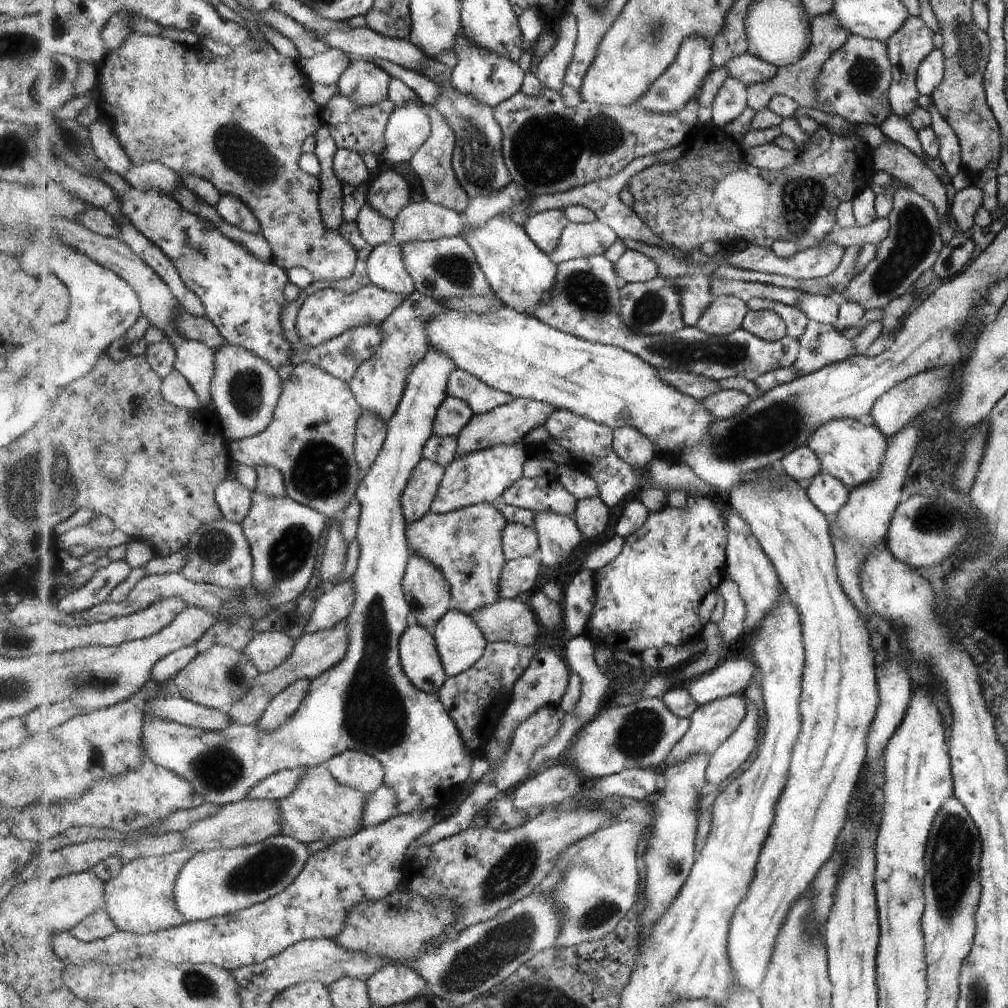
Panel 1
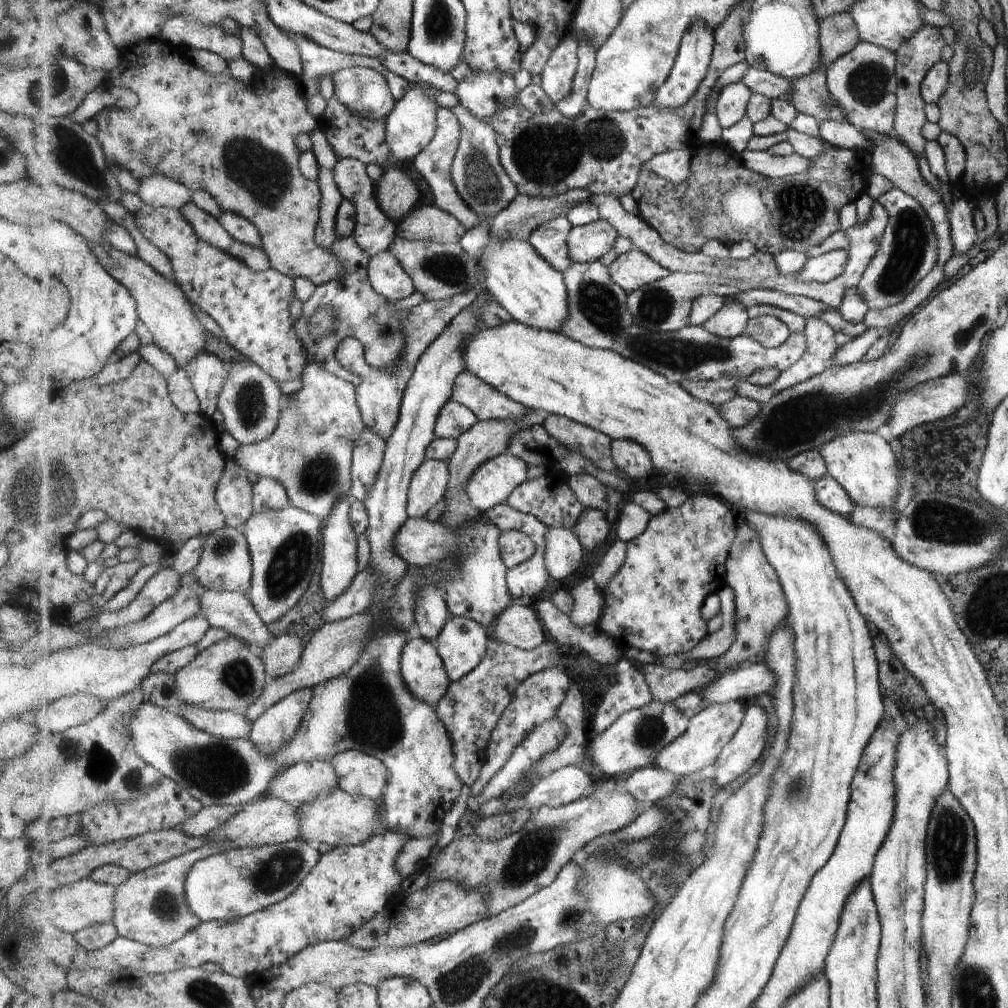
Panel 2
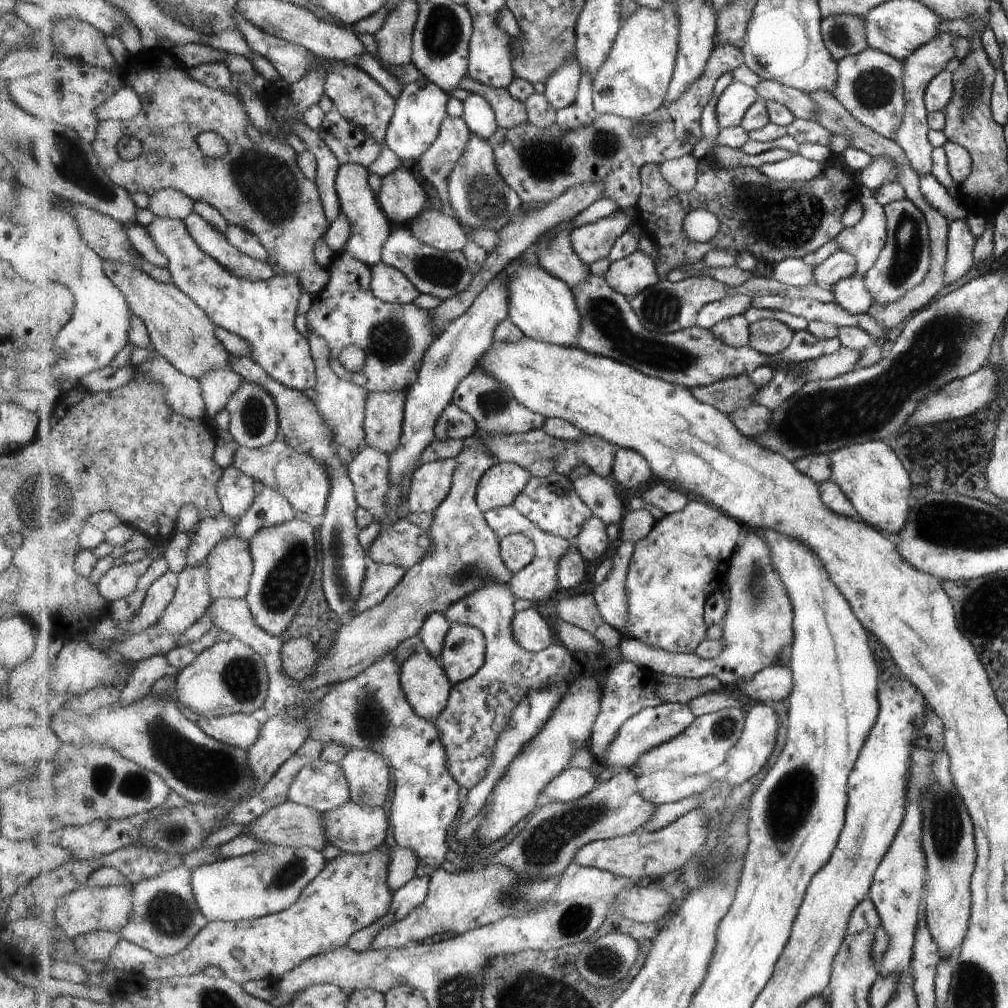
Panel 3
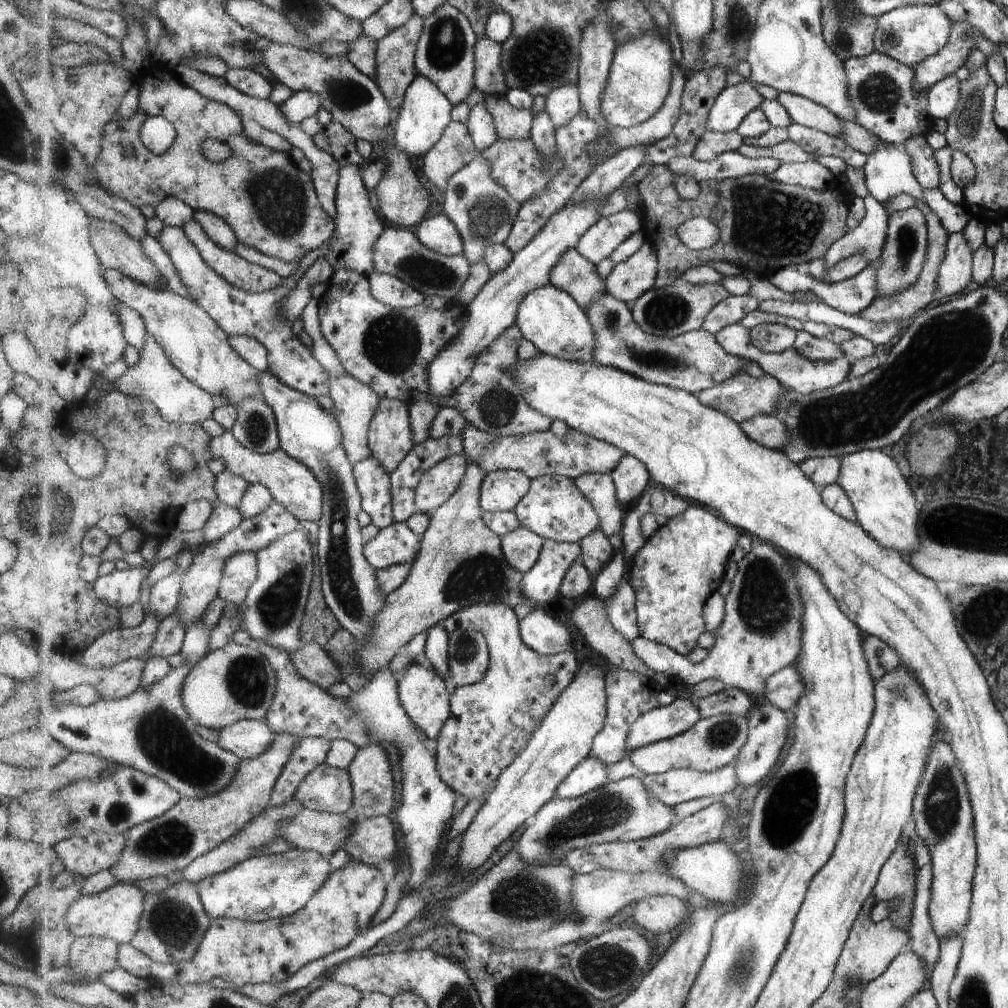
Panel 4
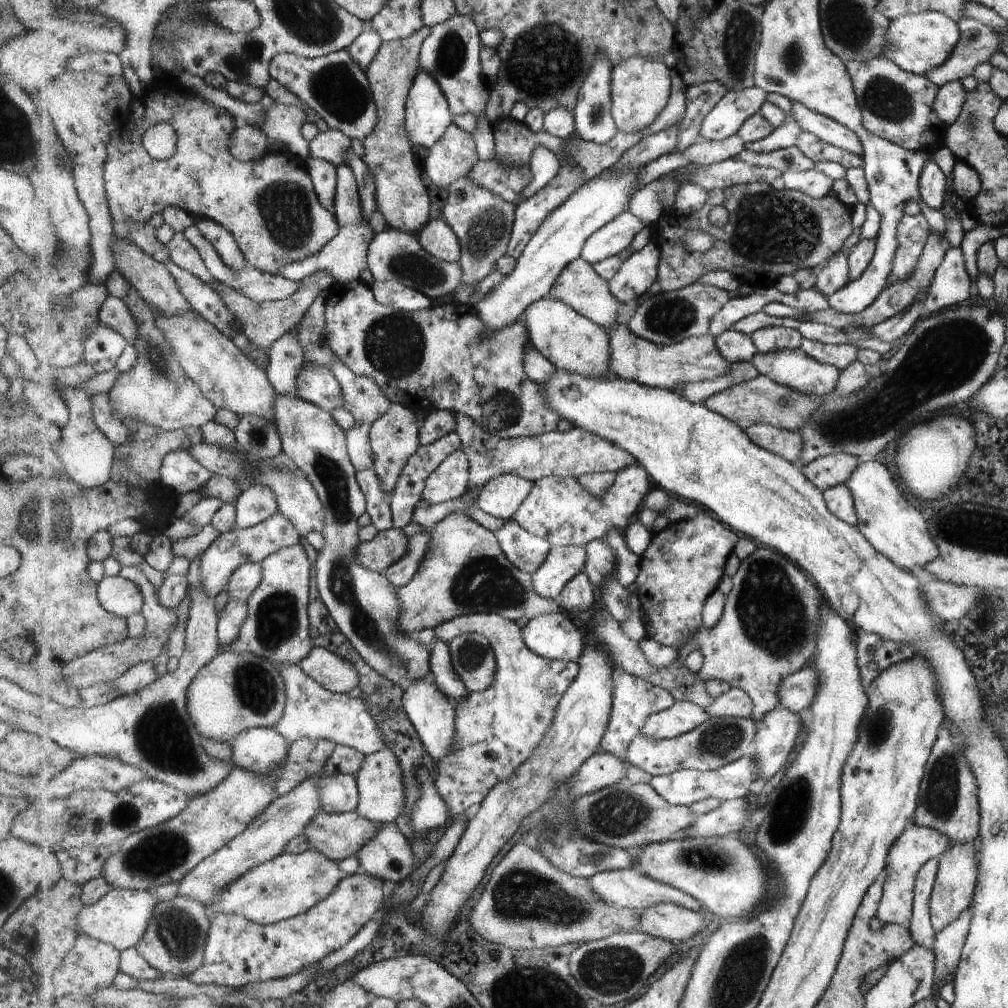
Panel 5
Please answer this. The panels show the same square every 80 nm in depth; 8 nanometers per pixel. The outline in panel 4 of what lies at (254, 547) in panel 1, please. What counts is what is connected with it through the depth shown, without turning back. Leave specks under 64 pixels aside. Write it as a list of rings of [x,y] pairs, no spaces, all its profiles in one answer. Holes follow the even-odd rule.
[[[301,530],[283,535],[259,551],[258,579],[251,587],[245,602],[245,630],[253,641],[267,643],[286,653],[301,650],[301,624],[305,614],[305,604],[309,598],[311,580],[315,578],[315,556],[309,536]]]

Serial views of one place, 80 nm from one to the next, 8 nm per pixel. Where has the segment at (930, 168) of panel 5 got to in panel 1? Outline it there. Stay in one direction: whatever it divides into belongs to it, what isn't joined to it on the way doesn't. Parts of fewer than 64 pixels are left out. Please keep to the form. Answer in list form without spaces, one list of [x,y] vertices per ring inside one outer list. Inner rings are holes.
[[[908,15],[907,20],[899,26],[899,30],[895,30],[895,33],[885,40],[884,45],[887,51],[887,62],[890,62],[891,75],[891,83],[887,88],[887,100],[889,101],[890,112],[893,112],[897,118],[907,118],[917,108],[915,106],[918,97],[914,86],[915,70],[919,66],[919,60],[923,56],[927,56],[927,52],[931,52],[934,48],[931,43],[931,36],[933,34],[917,16]]]

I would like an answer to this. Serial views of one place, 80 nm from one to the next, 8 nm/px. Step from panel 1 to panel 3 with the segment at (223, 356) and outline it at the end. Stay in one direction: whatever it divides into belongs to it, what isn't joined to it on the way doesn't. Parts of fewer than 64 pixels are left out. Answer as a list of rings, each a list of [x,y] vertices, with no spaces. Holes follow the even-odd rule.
[[[242,379],[240,389],[233,395],[226,409],[231,414],[230,427],[226,435],[239,445],[250,449],[260,449],[279,440],[281,430],[278,406],[262,385]]]

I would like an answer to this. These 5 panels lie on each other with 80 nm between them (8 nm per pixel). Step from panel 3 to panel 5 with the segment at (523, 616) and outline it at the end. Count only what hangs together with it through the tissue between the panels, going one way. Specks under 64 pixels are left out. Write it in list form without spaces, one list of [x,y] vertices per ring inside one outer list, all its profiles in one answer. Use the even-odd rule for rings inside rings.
[[[565,612],[534,618],[522,631],[526,645],[535,654],[549,660],[578,664],[586,648],[583,634]]]

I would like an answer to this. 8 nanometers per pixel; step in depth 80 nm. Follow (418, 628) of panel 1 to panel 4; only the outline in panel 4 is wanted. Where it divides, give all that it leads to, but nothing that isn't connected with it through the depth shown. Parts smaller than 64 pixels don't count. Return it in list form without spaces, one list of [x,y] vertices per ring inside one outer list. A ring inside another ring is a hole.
[[[428,663],[412,664],[406,671],[399,685],[399,696],[407,714],[414,724],[419,727],[426,736],[437,744],[437,740],[446,722],[451,718],[451,696],[452,685],[446,682],[441,675]]]

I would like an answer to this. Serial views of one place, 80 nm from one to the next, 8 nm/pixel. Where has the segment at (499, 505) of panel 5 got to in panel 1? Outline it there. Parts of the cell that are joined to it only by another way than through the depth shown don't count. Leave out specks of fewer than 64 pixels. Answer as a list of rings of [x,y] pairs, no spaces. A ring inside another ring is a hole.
[[[497,444],[469,456],[453,460],[445,470],[445,478],[441,482],[439,493],[435,496],[432,512],[447,514],[471,504],[494,504],[503,494],[524,476],[525,462],[528,452],[521,444]]]

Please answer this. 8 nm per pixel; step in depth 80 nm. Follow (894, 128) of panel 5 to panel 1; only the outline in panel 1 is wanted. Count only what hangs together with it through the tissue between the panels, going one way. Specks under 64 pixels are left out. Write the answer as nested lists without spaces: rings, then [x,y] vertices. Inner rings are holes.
[[[850,35],[847,42],[823,64],[823,70],[815,84],[819,109],[843,118],[849,125],[879,127],[889,116],[887,88],[890,83],[890,62],[887,62],[886,46],[880,41]]]

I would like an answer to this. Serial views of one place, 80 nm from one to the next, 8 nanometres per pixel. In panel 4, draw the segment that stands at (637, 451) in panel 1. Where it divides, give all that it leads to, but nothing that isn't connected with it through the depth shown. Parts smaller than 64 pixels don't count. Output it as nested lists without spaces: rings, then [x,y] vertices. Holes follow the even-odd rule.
[[[627,455],[614,470],[613,477],[618,507],[623,509],[625,514],[646,492],[651,478],[650,470],[641,459]]]

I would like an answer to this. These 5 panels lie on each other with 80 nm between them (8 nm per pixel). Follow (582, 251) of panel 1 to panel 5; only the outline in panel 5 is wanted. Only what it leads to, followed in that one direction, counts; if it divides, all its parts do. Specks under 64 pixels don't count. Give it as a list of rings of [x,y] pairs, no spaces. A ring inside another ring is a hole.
[[[630,210],[620,214],[609,225],[598,230],[583,247],[582,257],[592,265],[618,255],[630,248],[635,237],[647,228],[644,222]]]

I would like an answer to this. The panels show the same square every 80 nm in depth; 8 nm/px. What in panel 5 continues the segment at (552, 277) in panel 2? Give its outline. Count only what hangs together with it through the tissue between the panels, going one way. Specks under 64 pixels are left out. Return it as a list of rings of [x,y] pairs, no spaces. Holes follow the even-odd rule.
[[[551,296],[539,299],[527,308],[521,320],[528,324],[529,338],[535,348],[560,371],[596,381],[622,378],[612,371],[612,350],[608,330],[583,316],[567,303]]]

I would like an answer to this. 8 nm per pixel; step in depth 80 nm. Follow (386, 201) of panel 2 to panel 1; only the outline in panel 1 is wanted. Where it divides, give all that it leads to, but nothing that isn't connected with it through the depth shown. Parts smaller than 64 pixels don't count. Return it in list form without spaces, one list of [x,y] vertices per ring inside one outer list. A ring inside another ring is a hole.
[[[386,170],[370,182],[367,203],[381,216],[395,221],[411,200],[411,184],[395,170]]]

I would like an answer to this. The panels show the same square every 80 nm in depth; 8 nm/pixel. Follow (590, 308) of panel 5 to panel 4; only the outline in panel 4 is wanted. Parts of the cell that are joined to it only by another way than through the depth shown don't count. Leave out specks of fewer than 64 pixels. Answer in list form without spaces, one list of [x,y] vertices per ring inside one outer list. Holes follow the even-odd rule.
[[[577,249],[568,250],[559,259],[551,278],[550,284],[567,291],[585,312],[606,292],[606,279],[598,273],[597,265]]]

